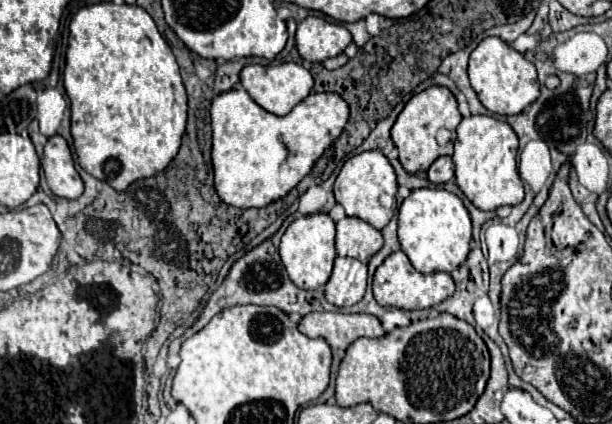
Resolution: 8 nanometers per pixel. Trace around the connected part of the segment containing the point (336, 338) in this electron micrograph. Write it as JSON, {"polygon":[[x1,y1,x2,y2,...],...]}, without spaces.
{"polygon":[[310,312,300,320,300,332,308,338,326,338,332,348,348,348,356,338,384,336,382,322,372,314,342,312]]}

